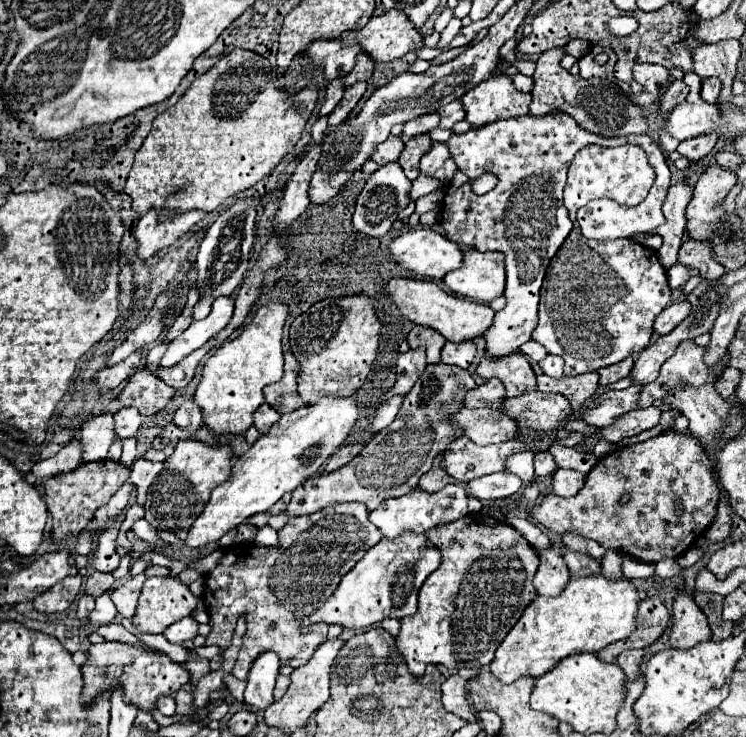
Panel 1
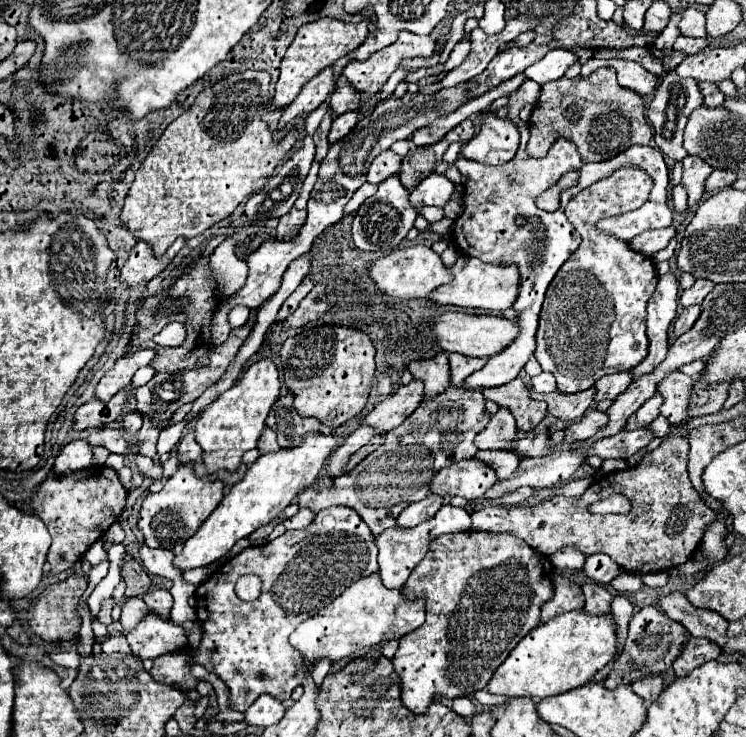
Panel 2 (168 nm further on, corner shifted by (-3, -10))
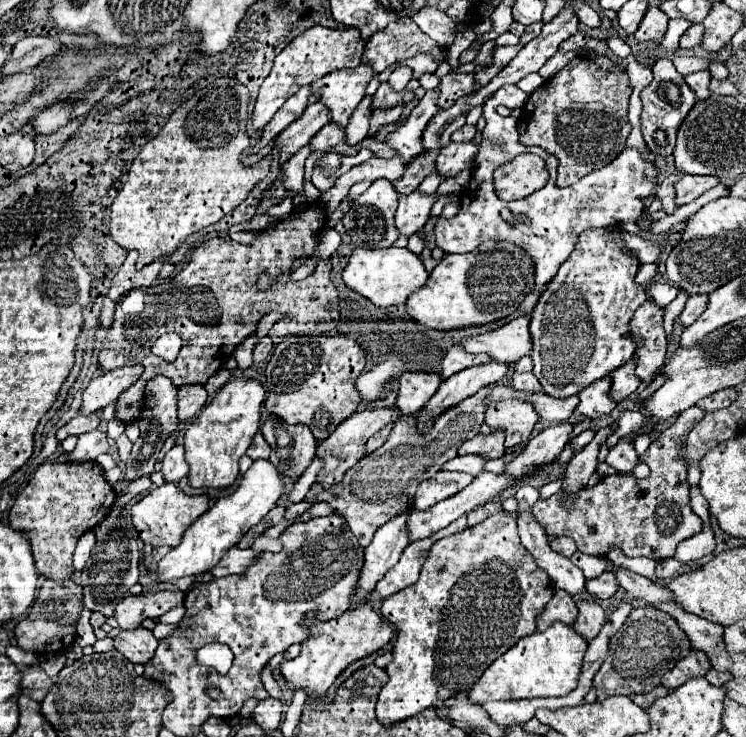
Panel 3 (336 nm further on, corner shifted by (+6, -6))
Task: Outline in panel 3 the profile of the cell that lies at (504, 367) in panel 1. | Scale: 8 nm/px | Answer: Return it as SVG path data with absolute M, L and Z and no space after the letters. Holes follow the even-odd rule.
M501 401L489 403L485 411L485 421L491 429L505 429L505 447L515 449L525 445L531 437L533 425L537 423L539 415L533 411L531 403L525 401Z

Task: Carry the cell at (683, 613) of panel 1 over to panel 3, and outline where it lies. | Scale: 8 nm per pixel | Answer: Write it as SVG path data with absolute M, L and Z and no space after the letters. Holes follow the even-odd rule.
M691 651L685 659L681 659L671 671L667 671L661 679L661 685L667 687L669 691L673 691L675 687L683 685L687 679L697 677L697 675L705 675L711 669L709 657L703 651Z

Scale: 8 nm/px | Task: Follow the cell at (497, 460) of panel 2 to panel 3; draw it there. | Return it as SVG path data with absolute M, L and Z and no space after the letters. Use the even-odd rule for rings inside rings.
M459 455L443 465L447 471L465 471L469 475L479 475L485 469L487 459L483 455Z

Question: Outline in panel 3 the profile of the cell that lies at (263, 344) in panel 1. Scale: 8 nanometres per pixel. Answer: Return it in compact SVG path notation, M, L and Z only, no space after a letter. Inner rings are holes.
M255 381L225 383L215 399L201 409L185 431L185 459L189 463L189 483L193 487L229 487L239 475L239 457L245 455L255 433L259 431L261 405L265 401L265 387Z

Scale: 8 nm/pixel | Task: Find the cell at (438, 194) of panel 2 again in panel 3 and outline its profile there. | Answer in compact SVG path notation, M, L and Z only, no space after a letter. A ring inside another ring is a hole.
M419 189L411 191L409 195L399 195L399 207L395 213L397 229L407 237L417 233L429 219L429 211L435 201L437 201L435 193L425 195Z

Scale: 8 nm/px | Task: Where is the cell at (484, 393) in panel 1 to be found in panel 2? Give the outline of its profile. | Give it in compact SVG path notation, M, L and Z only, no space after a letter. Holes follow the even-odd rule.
M498 409L498 413L490 419L488 427L476 435L474 445L478 449L496 449L496 451L510 451L510 443L516 439L516 427L514 417L510 411Z

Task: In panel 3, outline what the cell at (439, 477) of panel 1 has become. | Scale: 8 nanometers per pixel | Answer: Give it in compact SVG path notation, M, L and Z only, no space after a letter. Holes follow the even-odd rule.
M411 509L403 511L401 515L395 515L373 535L371 545L365 549L365 565L361 571L357 591L353 595L353 605L367 599L367 595L375 589L375 583L381 579L381 575L385 575L385 571L389 571L399 561L403 549L409 545L409 515Z

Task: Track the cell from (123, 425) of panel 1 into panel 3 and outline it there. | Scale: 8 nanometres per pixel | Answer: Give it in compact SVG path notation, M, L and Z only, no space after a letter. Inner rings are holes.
M93 429L79 437L77 447L73 449L73 459L75 461L95 461L97 455L107 453L107 451L109 451L107 435L99 429Z

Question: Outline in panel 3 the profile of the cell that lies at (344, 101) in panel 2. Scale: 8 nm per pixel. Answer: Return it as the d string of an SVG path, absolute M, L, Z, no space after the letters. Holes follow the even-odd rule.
M321 101L309 103L309 107L301 115L301 119L297 119L297 123L289 125L277 137L277 141L281 145L281 163L285 163L291 155L295 155L299 151L299 147L307 145L311 141L311 137L327 123L329 123L329 111L325 111L325 105Z

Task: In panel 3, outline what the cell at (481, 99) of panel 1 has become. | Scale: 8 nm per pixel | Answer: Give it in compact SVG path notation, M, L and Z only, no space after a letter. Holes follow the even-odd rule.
M469 141L469 143L449 143L447 147L441 149L441 153L437 157L437 171L443 177L451 177L451 175L459 173L461 169L471 167L479 147L481 147L481 143L475 143L475 141Z

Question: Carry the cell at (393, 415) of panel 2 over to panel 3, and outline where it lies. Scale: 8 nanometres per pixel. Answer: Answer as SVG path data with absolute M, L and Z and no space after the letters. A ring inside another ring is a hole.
M377 407L377 409L357 411L353 417L339 423L339 427L333 431L333 435L329 435L329 439L321 441L319 447L317 447L317 455L321 455L325 459L325 467L317 475L317 481L323 483L323 487L331 487L331 485L339 483L343 479L345 471L351 469L365 455L365 441L369 437L373 437L381 427L385 427L389 421L393 421L399 415L401 413L397 411L397 407Z

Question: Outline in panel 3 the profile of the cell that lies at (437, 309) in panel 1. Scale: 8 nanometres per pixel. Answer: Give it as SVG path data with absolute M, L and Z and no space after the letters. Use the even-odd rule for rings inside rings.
M521 315L493 331L465 337L459 345L471 353L485 353L501 363L515 363L531 351L529 317Z

